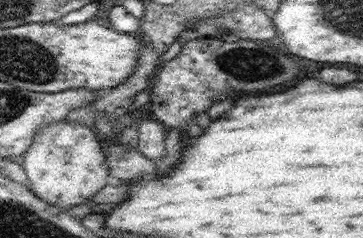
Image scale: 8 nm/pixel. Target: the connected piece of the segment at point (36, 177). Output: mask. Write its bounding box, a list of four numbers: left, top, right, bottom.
[20,121,109,211]

